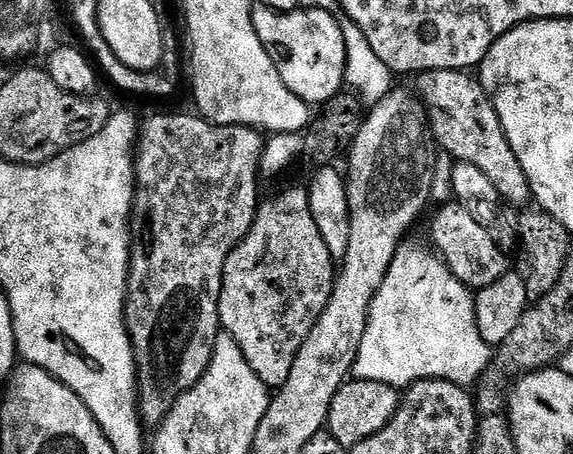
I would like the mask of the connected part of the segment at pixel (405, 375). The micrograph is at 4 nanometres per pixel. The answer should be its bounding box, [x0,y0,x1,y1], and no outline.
[353,247,492,390]

